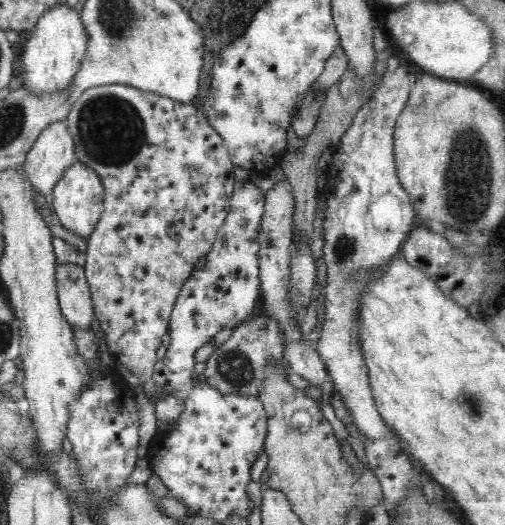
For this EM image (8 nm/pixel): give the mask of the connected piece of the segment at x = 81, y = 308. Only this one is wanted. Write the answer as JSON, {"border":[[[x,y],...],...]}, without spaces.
{"border":[[[55,264],[55,279],[59,303],[72,328],[87,329],[95,316],[90,285],[83,266]]]}

